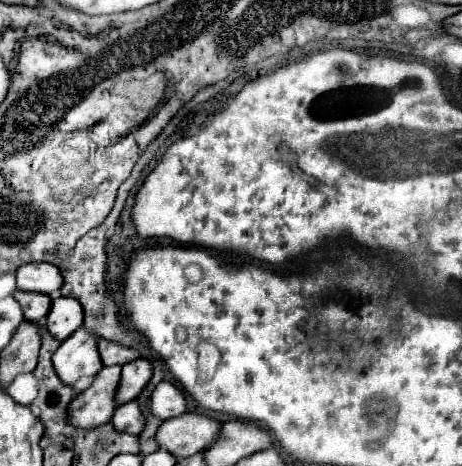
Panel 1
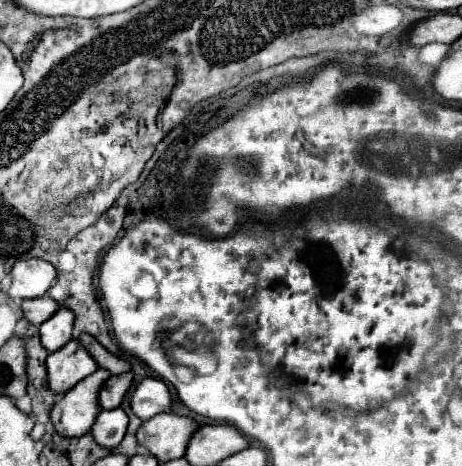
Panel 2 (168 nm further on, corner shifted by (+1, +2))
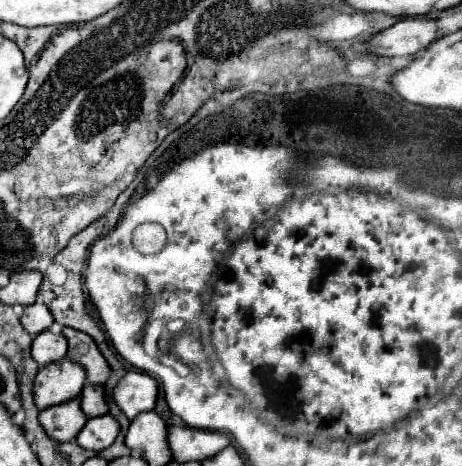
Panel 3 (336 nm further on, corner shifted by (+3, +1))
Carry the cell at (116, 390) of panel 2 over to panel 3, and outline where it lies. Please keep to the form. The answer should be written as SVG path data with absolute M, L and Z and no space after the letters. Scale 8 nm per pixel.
M86 384L82 388L82 394L80 394L80 406L88 418L104 416L108 412L108 406L104 400L104 388L94 386L94 384Z

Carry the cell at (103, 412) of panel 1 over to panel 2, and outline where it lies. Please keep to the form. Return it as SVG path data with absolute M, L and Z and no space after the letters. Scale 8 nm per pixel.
M98 369L96 373L82 379L74 389L56 399L50 417L62 437L82 437L92 429L98 413L102 411L98 393L108 377L110 371Z

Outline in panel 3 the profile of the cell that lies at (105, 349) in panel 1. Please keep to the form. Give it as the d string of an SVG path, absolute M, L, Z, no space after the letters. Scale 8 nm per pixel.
M62 328L62 334L68 340L66 356L86 370L86 380L90 384L104 384L110 376L110 368L104 356L100 356L96 342L88 334L74 330L74 328Z

